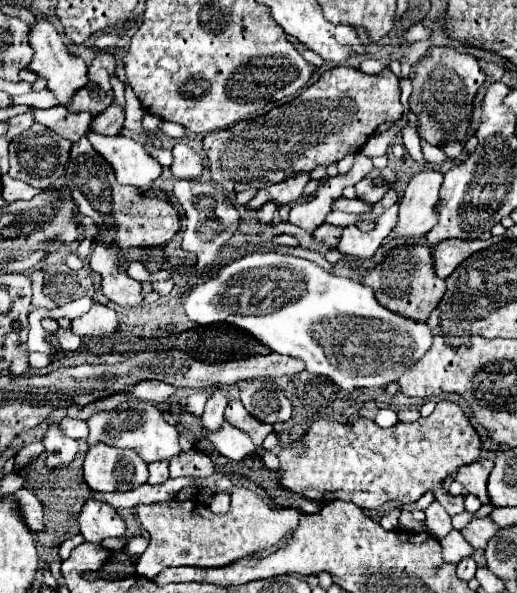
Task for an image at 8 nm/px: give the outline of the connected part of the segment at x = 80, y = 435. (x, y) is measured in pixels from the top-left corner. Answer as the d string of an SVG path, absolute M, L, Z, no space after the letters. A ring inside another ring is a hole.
M64 417L58 423L58 427L70 439L84 439L88 435L88 425L86 425L86 421L80 421L80 419L68 419L68 417Z

